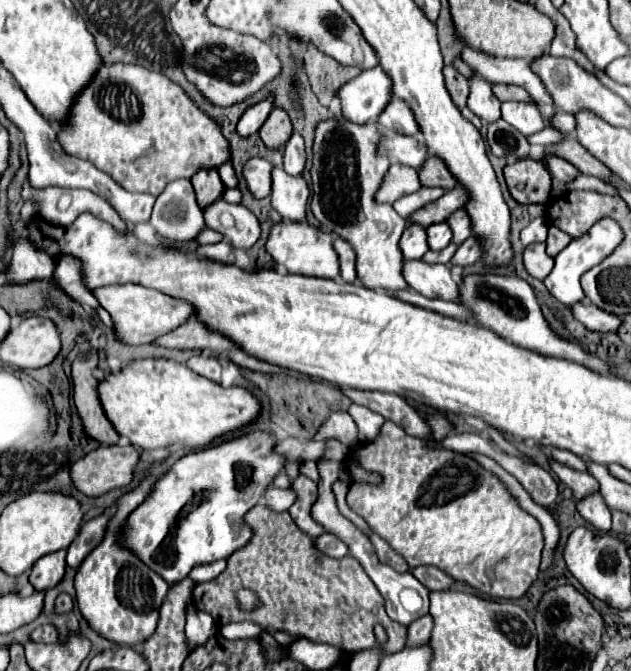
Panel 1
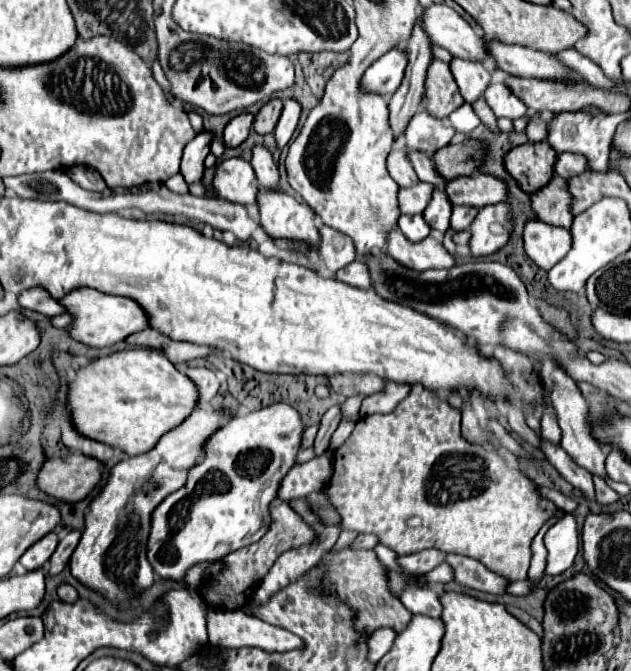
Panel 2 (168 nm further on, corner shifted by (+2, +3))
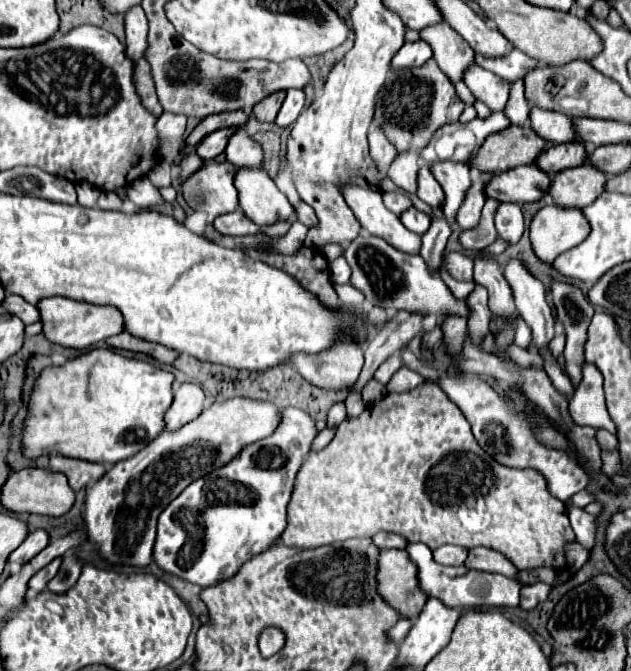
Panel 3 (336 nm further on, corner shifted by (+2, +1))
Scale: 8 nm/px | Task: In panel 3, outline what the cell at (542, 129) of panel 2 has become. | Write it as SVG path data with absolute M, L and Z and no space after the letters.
M518 79L510 85L510 99L504 107L504 115L510 119L512 125L526 125L528 123L530 107L524 97L524 81L522 79Z

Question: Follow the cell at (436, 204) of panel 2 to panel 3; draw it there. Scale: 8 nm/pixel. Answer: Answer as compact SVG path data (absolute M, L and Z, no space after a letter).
M424 163L420 167L420 173L418 173L418 191L416 195L428 203L430 207L442 207L444 203L444 191L440 187L440 183L434 179L432 175L432 169L430 169L430 163Z

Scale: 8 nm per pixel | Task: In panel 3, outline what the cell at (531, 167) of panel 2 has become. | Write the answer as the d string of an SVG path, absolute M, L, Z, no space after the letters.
M582 141L576 143L560 143L560 145L552 145L550 149L546 149L540 159L536 161L538 167L544 167L546 171L558 173L570 167L578 167L584 165L588 159L588 151L584 147Z

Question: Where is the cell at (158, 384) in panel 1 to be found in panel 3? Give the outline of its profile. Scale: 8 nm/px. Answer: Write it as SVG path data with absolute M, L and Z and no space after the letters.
M92 349L60 367L46 367L36 379L28 401L28 417L22 433L22 455L38 459L42 455L58 453L62 457L82 459L90 463L116 463L140 451L146 443L156 439L164 429L164 411L172 403L174 377L146 361L124 357L112 349Z

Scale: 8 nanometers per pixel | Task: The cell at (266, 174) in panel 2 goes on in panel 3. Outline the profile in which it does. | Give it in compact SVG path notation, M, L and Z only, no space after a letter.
M238 129L228 139L226 157L236 167L260 167L260 163L262 163L262 147L254 139L250 139L244 129Z

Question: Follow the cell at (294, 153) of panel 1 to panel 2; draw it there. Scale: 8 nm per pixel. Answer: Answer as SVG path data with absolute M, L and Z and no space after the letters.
M294 99L284 101L284 109L282 109L282 117L274 129L274 137L278 147L286 147L298 127L298 119L300 119L300 105Z

